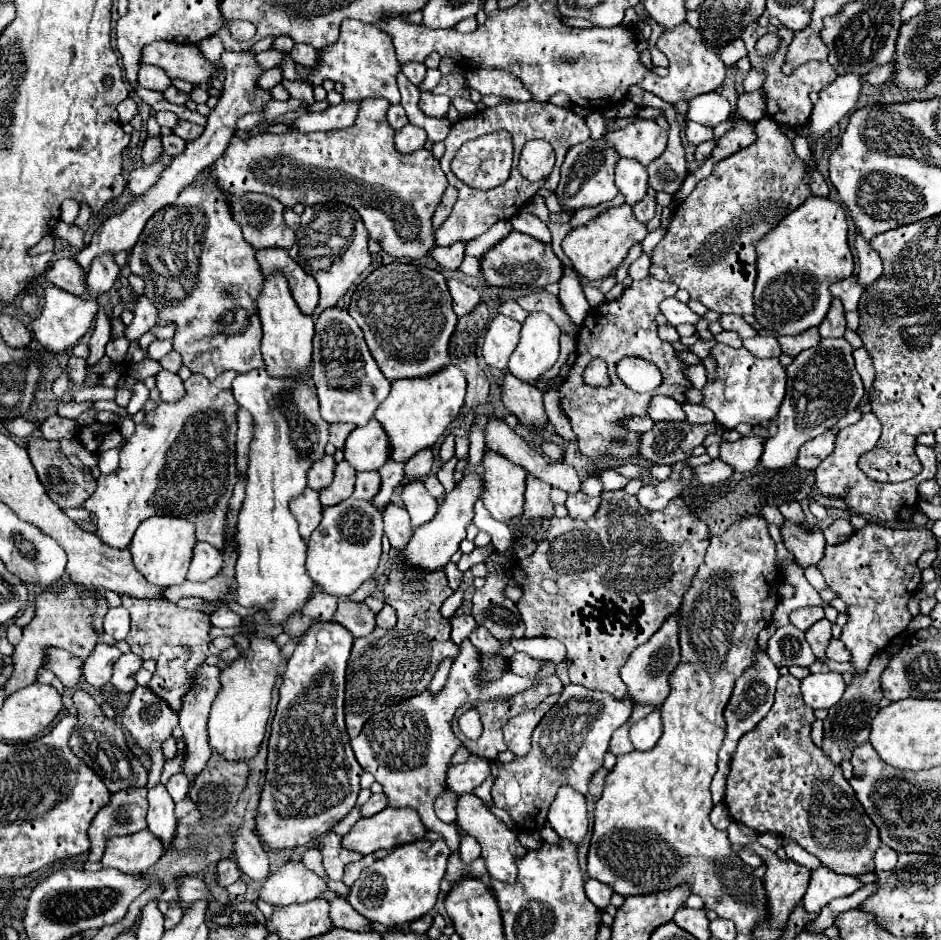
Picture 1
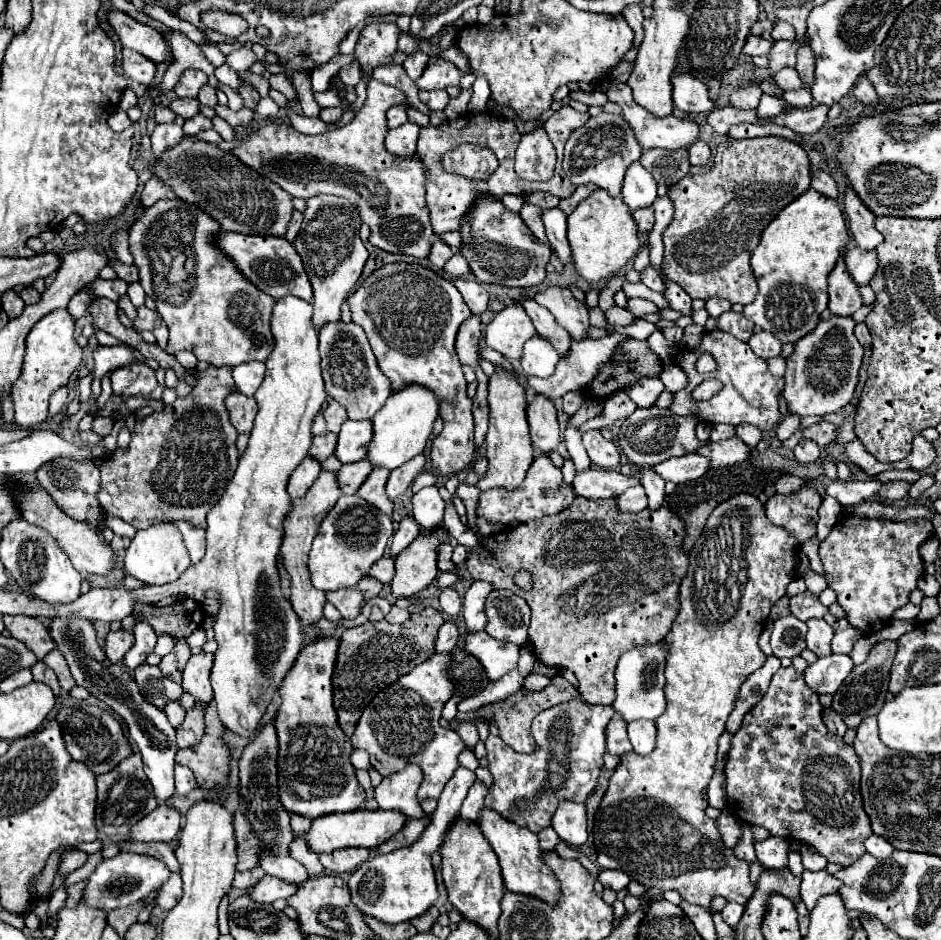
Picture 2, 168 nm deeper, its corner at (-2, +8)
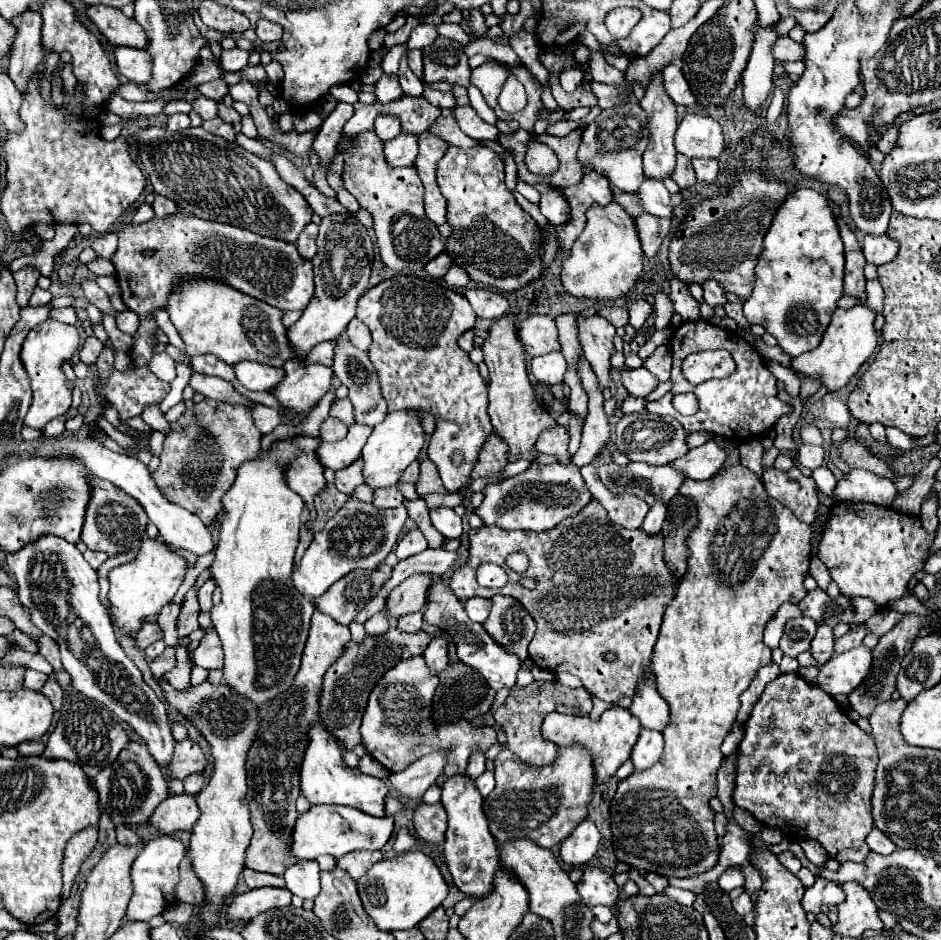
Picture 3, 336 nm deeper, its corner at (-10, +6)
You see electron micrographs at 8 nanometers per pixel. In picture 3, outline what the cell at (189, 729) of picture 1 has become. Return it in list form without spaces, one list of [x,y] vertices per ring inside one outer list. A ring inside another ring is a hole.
[[[206,631],[206,637],[196,647],[192,659],[198,667],[202,667],[206,671],[222,669],[224,655],[222,655],[222,645],[220,645],[220,639],[218,639],[216,631]]]

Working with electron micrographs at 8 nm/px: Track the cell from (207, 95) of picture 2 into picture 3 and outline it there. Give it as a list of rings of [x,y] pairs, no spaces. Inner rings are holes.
[[[224,101],[218,103],[218,117],[224,119],[226,123],[236,123],[236,121],[240,121],[240,113],[236,113],[232,107],[226,107]]]

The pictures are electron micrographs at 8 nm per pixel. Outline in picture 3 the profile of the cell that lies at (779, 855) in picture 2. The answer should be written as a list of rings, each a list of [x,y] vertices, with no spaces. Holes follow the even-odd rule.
[[[782,851],[780,855],[778,855],[778,859],[780,859],[780,863],[790,871],[790,873],[798,873],[800,871],[800,867],[802,867],[802,863],[794,857],[794,853],[792,851]]]

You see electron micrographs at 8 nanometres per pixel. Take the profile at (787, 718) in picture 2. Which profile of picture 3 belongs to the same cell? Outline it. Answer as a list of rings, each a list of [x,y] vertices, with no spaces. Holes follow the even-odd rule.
[[[784,673],[778,679],[774,679],[764,693],[760,695],[760,699],[756,701],[750,719],[744,725],[744,739],[738,747],[738,765],[736,765],[736,787],[734,787],[734,803],[746,811],[752,813],[752,817],[756,821],[760,821],[766,827],[774,827],[780,829],[784,835],[790,835],[790,839],[814,839],[818,841],[832,859],[836,859],[840,865],[846,861],[854,861],[860,863],[862,859],[866,859],[866,855],[870,853],[870,847],[866,845],[866,837],[870,833],[870,829],[874,827],[872,823],[872,787],[874,787],[874,771],[876,771],[876,763],[878,763],[878,753],[876,753],[876,745],[872,735],[864,733],[856,723],[852,723],[834,703],[834,699],[830,695],[826,695],[818,685],[812,685],[808,681],[804,681],[798,673]]]

